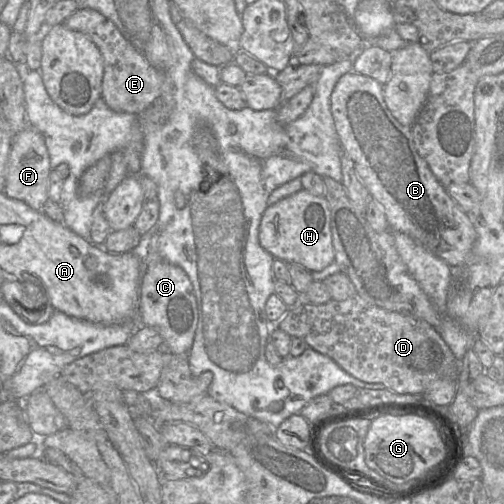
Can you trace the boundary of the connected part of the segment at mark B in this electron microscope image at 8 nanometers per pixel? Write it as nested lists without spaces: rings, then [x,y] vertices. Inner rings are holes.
[[[348,72],[336,83],[330,102],[343,151],[352,160],[360,181],[382,208],[389,230],[410,236],[451,268],[463,264],[475,240],[472,220],[449,197],[427,162],[418,154],[413,142],[412,127],[403,126],[391,114],[384,101],[383,85],[369,76]]]

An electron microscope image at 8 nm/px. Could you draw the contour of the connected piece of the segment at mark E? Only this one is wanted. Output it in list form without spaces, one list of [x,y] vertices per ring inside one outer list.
[[[80,7],[64,25],[87,35],[98,47],[104,64],[101,98],[111,110],[139,115],[158,101],[164,82],[162,72],[132,46],[110,19],[96,10]]]

